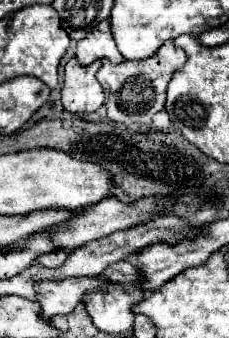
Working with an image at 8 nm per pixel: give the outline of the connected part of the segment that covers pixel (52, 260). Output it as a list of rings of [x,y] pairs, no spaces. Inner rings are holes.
[[[53,251],[53,253],[47,253],[47,255],[41,255],[39,259],[37,259],[37,263],[41,263],[41,265],[45,265],[45,267],[59,267],[59,265],[63,265],[65,263],[65,259],[67,259],[67,253],[65,251]]]

